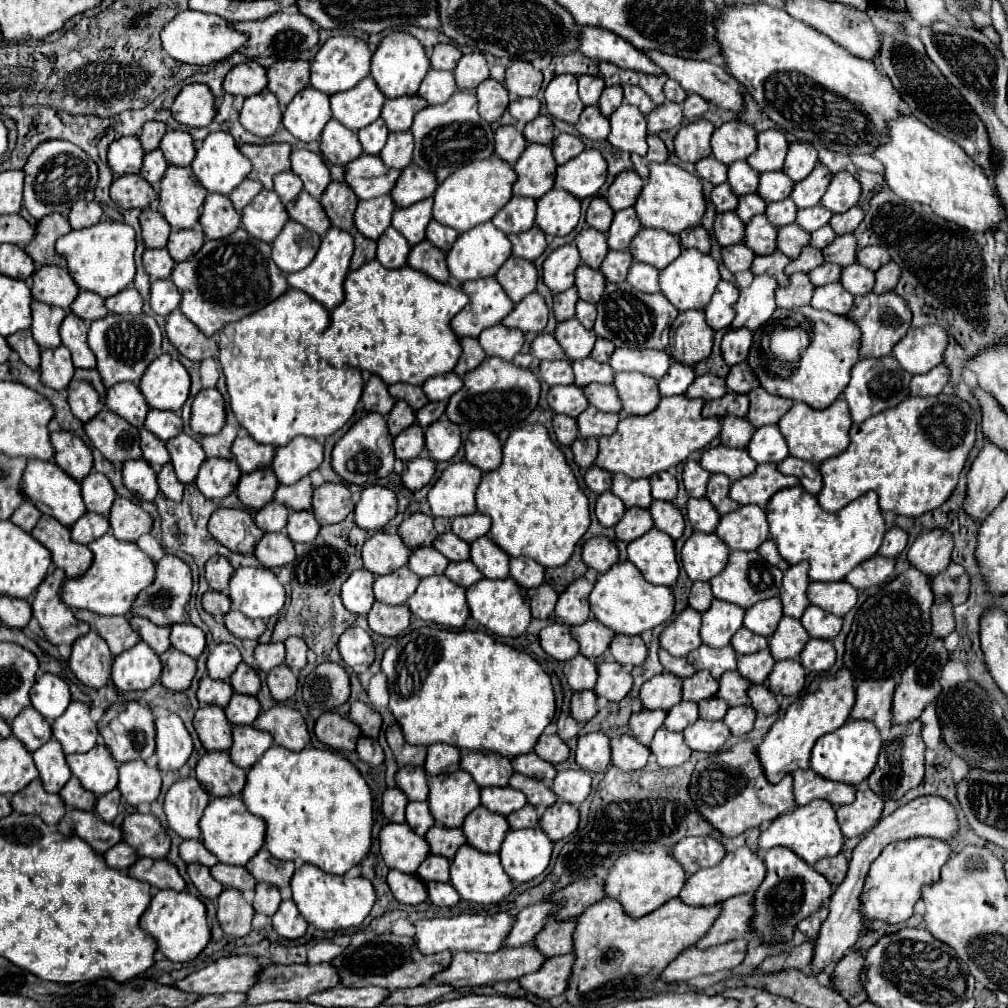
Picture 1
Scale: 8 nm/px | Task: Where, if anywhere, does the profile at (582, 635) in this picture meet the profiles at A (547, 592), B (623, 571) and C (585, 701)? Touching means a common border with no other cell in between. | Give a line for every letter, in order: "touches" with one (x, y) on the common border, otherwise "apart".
A: apart
B: touches (603, 624)
C: apart

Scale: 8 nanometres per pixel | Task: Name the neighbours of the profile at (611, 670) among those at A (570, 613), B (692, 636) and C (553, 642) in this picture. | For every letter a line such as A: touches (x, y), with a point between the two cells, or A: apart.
A: apart
B: apart
C: apart

